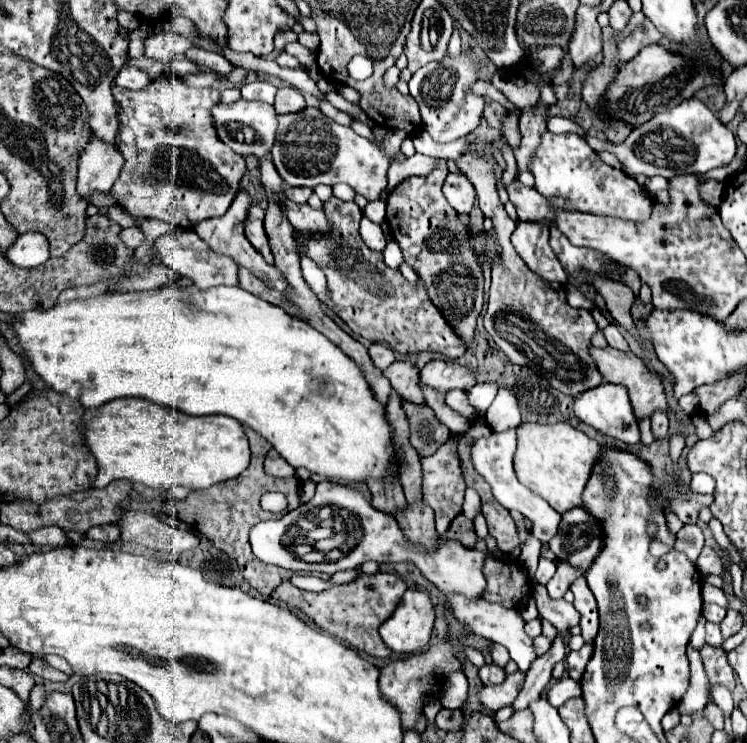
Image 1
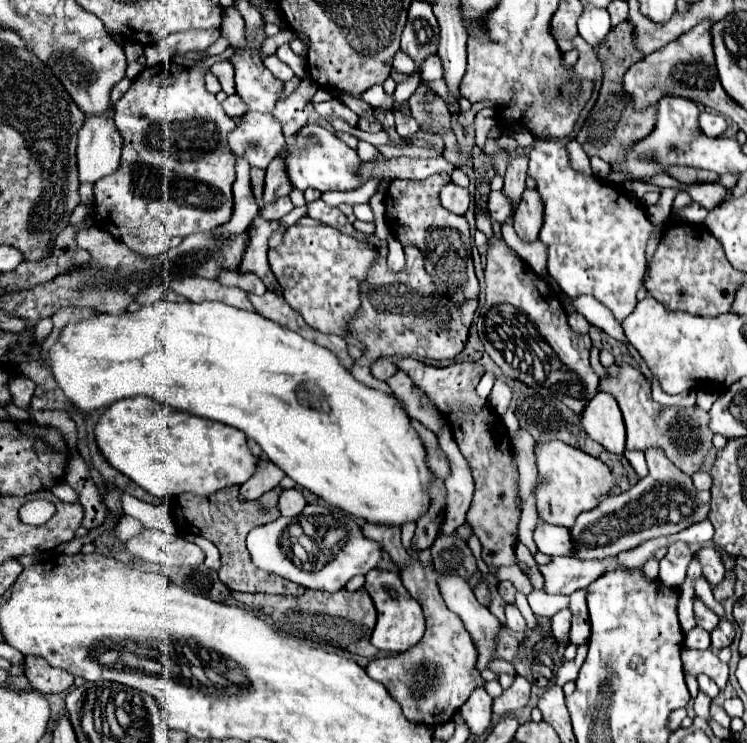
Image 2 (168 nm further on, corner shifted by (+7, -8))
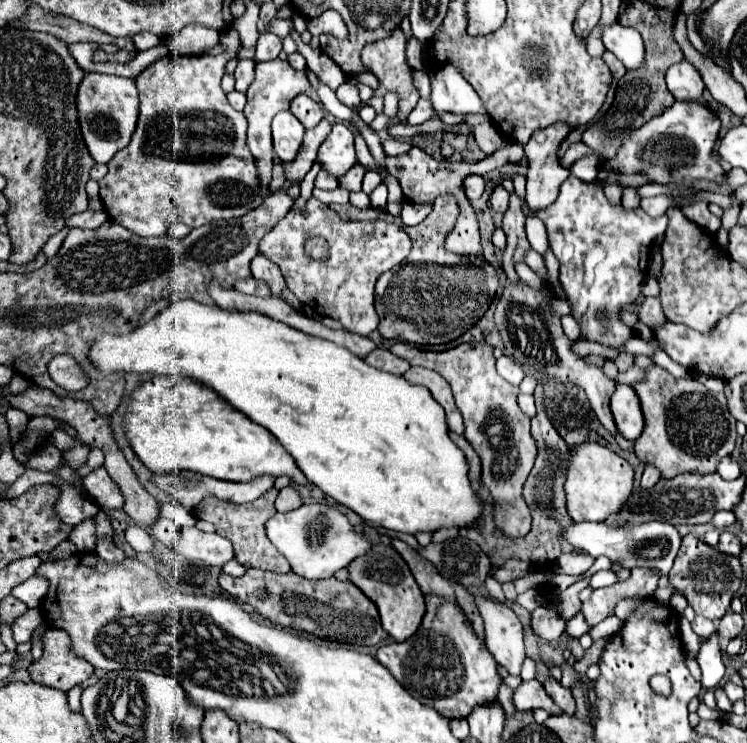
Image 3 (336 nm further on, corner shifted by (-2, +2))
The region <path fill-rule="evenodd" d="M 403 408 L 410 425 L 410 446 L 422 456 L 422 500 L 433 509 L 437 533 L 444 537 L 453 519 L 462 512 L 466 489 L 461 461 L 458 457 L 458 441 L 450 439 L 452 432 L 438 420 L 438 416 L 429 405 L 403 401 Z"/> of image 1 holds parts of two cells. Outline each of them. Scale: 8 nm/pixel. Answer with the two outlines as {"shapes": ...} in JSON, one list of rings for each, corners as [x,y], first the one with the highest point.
{"shapes":[[[[403,401],[410,425],[410,446],[422,457],[433,455],[445,441],[450,440],[452,432],[438,420],[429,405],[417,405]]],[[[450,439],[433,455],[421,457],[423,481],[422,500],[433,509],[437,533],[444,537],[451,522],[462,512],[466,483],[458,457],[458,441]]]]}

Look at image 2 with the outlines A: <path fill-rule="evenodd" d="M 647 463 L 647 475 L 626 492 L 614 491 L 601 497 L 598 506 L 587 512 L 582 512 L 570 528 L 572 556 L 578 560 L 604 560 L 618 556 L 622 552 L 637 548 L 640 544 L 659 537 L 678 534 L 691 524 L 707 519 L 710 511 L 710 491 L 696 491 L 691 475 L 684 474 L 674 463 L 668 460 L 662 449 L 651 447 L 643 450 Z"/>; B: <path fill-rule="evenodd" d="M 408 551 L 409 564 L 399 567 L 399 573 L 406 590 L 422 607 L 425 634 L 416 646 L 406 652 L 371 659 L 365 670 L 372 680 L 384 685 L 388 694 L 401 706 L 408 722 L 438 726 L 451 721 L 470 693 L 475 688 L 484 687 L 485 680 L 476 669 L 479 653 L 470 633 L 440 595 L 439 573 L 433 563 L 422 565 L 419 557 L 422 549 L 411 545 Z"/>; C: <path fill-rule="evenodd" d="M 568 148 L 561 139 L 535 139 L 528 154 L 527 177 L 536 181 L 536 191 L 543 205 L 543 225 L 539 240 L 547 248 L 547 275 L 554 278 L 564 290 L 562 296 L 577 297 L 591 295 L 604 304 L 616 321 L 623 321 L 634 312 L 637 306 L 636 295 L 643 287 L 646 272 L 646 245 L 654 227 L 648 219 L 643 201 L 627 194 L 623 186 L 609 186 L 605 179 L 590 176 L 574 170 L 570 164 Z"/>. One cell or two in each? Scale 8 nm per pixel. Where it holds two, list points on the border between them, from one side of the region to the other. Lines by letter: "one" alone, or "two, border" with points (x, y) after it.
A: one
B: one
C: one

